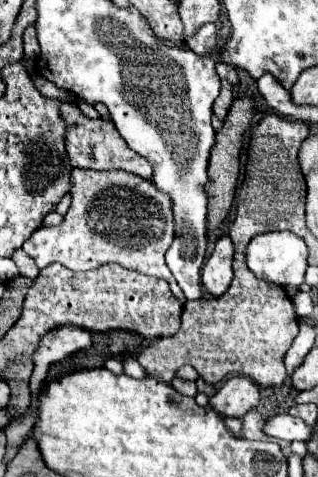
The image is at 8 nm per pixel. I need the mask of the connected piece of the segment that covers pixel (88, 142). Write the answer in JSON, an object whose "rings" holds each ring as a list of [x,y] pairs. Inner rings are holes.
{"rings":[[[62,103],[62,115],[68,123],[68,133],[66,133],[66,149],[70,155],[70,163],[74,163],[80,169],[124,169],[128,173],[134,173],[142,179],[150,179],[152,177],[152,165],[148,163],[146,157],[134,153],[126,141],[120,137],[120,133],[116,131],[112,121],[104,121],[104,119],[88,119],[84,117],[76,105],[70,103]]]}

